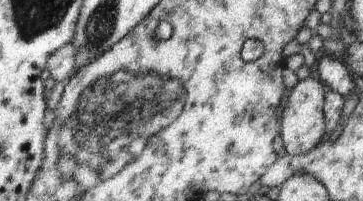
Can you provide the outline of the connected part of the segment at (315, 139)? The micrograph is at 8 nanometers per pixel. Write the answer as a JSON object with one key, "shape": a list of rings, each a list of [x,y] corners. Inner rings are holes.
{"shape":[[[315,75],[297,82],[293,92],[289,94],[287,107],[280,118],[279,134],[283,139],[285,150],[289,155],[303,155],[315,149],[324,134],[324,95],[323,83]]]}

